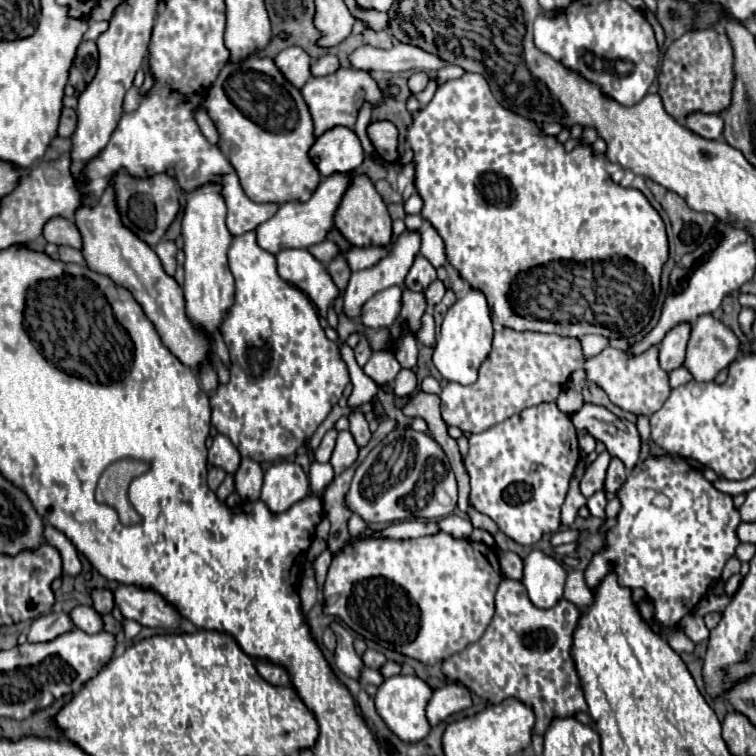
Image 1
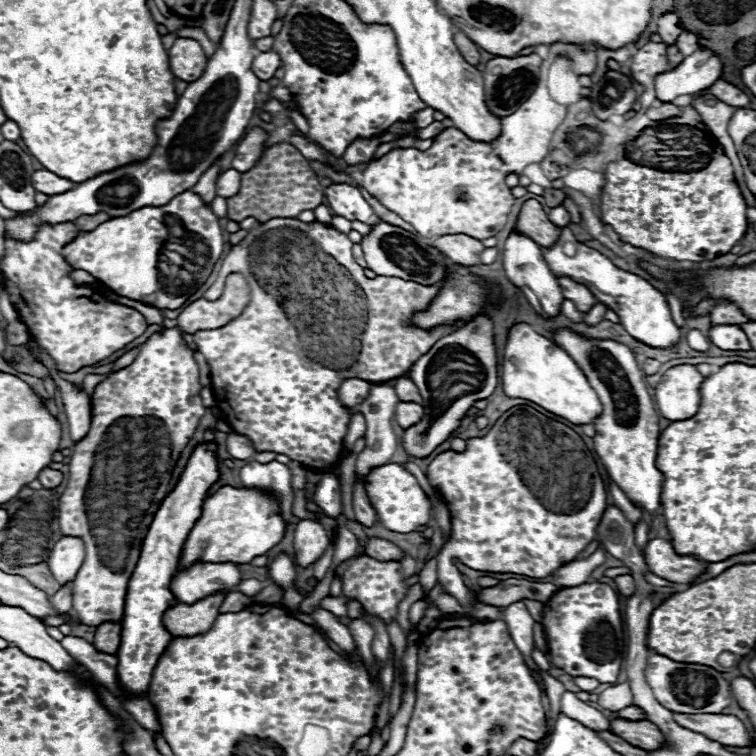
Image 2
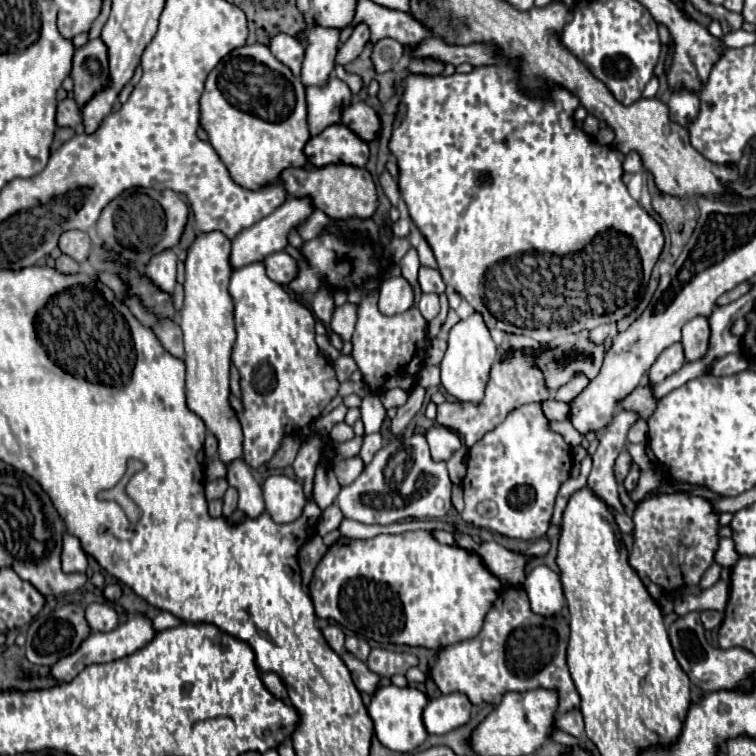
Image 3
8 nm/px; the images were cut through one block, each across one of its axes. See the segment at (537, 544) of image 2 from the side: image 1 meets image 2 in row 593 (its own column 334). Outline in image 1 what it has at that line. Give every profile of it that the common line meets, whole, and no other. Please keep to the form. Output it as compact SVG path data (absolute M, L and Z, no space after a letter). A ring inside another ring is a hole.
M348 430L338 432L338 440L336 440L336 448L332 452L330 464L334 466L334 472L340 474L342 470L346 470L358 456L358 446L352 438L352 434Z

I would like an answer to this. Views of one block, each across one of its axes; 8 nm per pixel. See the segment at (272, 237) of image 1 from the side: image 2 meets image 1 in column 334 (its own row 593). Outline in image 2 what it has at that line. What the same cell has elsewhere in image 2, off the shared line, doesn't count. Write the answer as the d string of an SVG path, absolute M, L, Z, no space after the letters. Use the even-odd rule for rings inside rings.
M194 562L188 570L178 568L172 578L172 592L180 602L196 602L208 594L230 590L240 580L240 570L234 562Z

